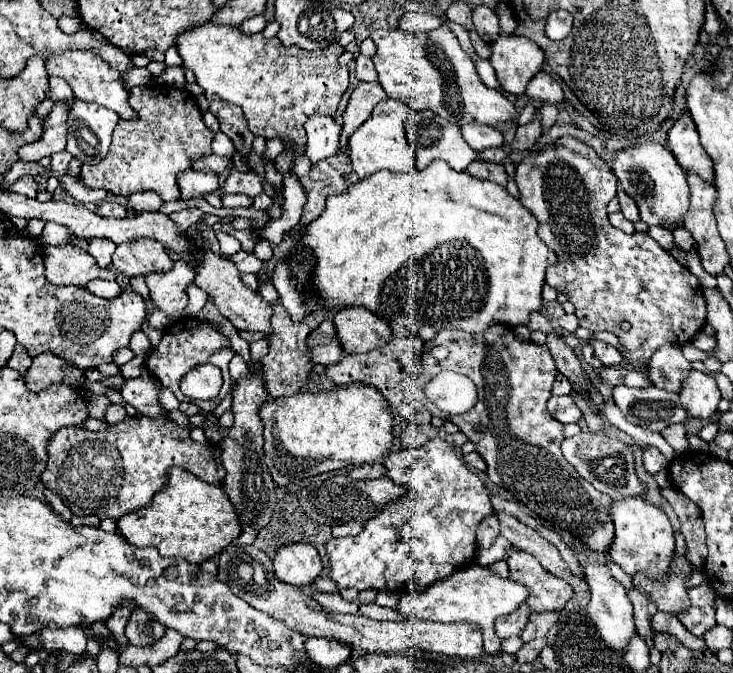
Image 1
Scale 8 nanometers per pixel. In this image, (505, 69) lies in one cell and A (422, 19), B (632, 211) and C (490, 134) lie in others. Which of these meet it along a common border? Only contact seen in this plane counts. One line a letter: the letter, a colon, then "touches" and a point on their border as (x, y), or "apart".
A: apart
B: apart
C: apart

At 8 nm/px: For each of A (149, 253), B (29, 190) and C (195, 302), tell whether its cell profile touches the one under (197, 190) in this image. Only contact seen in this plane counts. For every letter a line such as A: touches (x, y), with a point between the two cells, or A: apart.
A: apart
B: apart
C: apart

